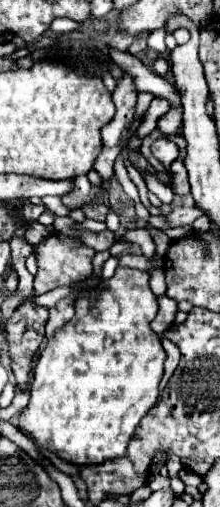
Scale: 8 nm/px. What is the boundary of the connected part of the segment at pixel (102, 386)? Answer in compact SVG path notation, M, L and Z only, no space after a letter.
M117 267L115 275L103 283L103 289L99 293L95 293L97 299L91 297L79 297L75 303L75 315L73 319L55 333L55 337L49 341L47 349L43 351L37 367L35 367L35 381L31 387L31 399L29 405L25 407L25 411L19 417L19 429L29 433L41 447L53 451L59 459L73 463L73 465L101 465L103 461L109 459L117 459L123 457L123 453L127 453L127 445L135 433L135 427L139 425L139 421L149 413L149 409L155 405L157 401L157 387L159 381L163 377L163 361L165 361L165 351L161 347L159 335L149 327L149 323L155 319L157 315L157 297L153 295L153 291L149 289L149 273L145 271L137 271L137 269L129 269L129 267Z

